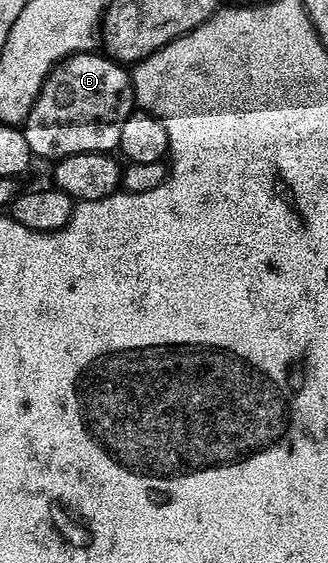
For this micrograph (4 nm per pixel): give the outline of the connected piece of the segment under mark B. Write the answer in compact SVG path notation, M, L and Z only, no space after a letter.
M83 53L74 55L58 64L46 78L40 97L24 124L26 140L32 153L39 160L57 161L73 155L104 155L118 151L120 133L124 125L135 114L134 80L131 72L121 63L102 53Z

